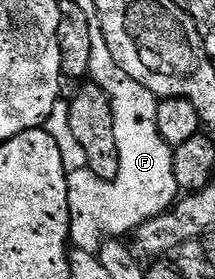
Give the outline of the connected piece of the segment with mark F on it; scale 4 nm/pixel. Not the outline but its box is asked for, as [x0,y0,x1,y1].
[68,17,180,255]

